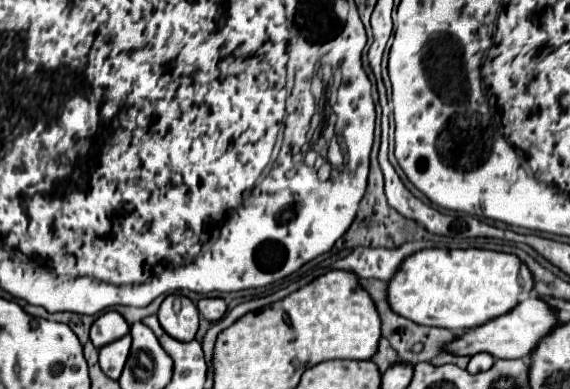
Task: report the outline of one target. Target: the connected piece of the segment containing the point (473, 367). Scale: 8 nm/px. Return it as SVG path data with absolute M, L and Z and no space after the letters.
M476 353L470 363L468 363L468 371L470 373L480 373L480 371L488 371L494 363L494 357L490 353Z

